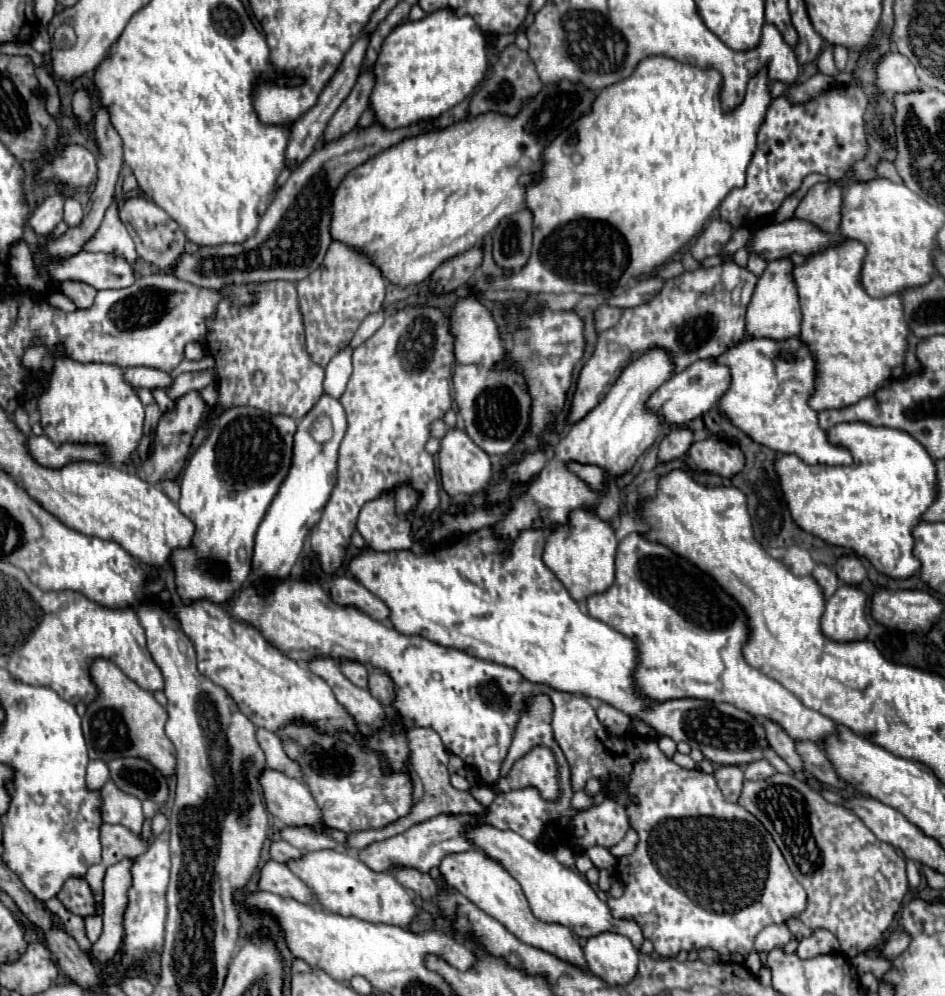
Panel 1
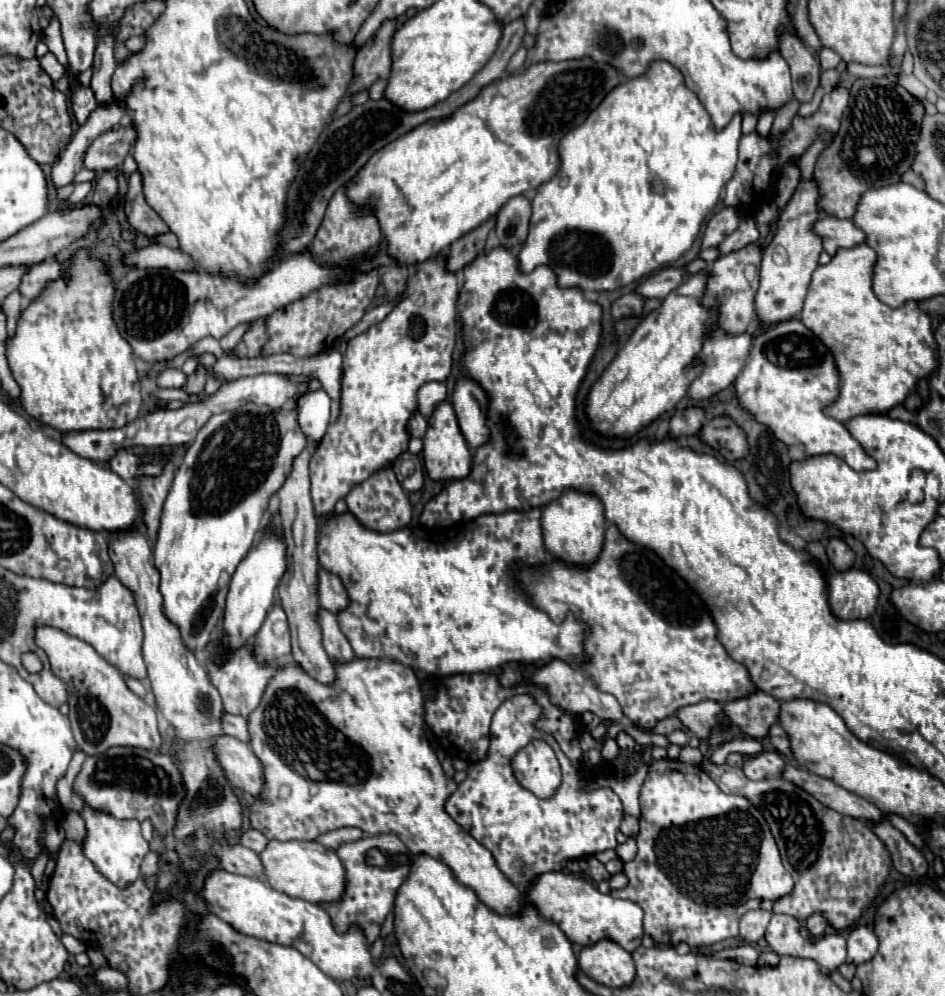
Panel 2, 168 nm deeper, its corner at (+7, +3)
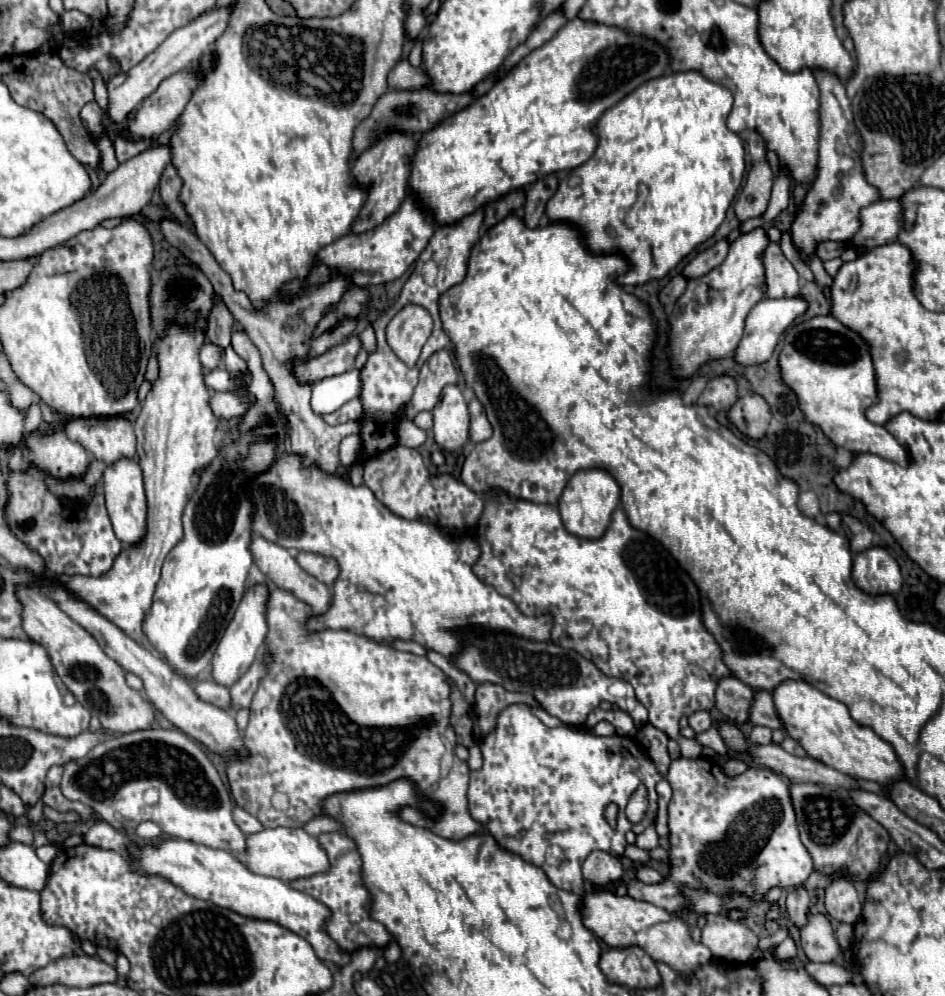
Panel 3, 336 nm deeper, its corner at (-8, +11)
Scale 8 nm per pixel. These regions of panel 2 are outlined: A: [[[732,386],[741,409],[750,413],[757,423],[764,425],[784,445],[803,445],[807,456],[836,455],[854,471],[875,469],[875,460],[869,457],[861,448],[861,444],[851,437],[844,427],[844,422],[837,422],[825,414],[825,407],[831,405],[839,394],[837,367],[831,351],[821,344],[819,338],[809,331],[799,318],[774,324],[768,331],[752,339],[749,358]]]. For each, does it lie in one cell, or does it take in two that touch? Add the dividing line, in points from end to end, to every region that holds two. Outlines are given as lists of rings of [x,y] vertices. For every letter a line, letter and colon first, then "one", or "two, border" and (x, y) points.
A: one

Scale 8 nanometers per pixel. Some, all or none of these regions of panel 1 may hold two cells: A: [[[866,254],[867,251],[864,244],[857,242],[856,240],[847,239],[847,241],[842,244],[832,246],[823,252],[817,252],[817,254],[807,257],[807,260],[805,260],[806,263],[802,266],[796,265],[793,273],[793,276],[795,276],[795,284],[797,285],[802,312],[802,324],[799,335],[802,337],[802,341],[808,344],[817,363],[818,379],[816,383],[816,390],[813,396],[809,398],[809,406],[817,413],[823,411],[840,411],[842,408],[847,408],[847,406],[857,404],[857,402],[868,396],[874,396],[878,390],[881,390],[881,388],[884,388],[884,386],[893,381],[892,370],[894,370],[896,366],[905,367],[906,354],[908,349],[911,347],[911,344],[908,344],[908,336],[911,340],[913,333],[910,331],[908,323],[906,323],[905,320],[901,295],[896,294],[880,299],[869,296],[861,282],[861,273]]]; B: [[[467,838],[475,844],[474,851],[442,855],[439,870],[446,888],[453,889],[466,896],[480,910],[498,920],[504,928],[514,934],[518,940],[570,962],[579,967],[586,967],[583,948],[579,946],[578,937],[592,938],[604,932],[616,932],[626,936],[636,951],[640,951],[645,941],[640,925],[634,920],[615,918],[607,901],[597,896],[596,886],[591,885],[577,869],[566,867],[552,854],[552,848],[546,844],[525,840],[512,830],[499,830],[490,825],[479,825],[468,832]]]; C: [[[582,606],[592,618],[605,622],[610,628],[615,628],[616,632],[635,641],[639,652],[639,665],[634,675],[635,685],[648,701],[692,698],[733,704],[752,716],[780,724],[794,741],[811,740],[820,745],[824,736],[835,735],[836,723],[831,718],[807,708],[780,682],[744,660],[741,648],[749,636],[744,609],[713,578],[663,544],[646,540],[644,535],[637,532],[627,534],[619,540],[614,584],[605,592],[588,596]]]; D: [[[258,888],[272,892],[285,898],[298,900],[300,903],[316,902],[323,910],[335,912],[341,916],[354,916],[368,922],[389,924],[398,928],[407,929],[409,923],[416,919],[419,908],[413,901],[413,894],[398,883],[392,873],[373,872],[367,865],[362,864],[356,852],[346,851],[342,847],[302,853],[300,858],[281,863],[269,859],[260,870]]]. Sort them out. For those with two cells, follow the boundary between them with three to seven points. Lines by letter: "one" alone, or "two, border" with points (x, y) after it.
A: one
B: two, border (476, 848), (493, 857), (515, 879), (529, 909), (539, 919), (564, 925), (576, 938)
C: one
D: two, border (286, 863), (314, 894), (314, 901)

